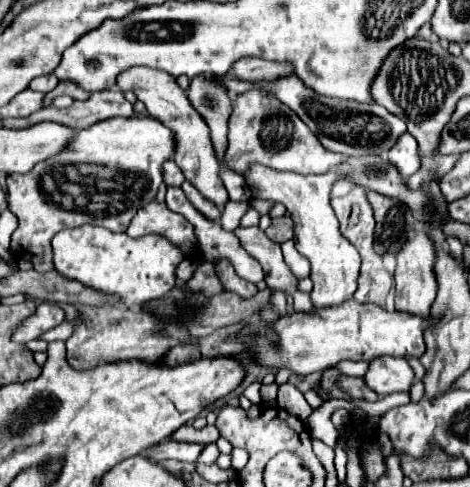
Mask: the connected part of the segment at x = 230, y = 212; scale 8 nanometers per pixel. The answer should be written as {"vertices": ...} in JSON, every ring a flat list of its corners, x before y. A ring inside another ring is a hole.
{"vertices":[[228,201,221,215,222,227,226,231,234,231,240,224,240,219,249,208,248,202]]}

